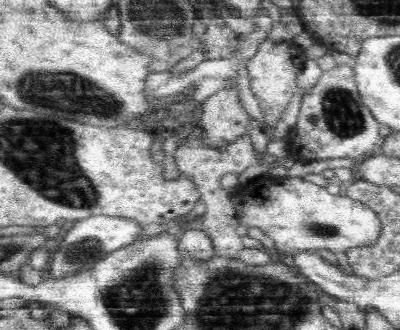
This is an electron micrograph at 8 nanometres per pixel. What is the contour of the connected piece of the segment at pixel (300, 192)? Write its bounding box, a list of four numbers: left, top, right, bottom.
[230,178,384,256]

